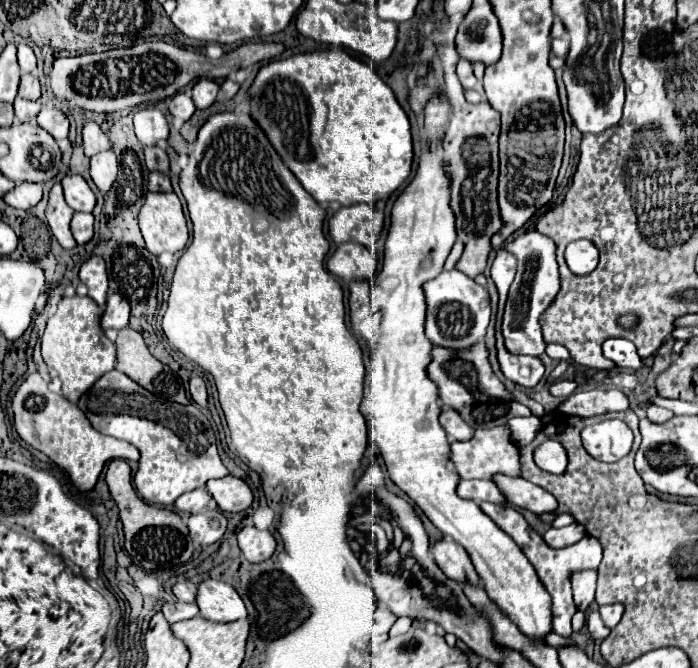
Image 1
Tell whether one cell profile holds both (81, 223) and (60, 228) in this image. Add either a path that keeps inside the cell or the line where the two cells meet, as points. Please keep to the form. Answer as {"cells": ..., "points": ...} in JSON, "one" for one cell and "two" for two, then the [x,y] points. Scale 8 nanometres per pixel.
{"cells":"two","points":[[75,212],[71,221],[71,231],[74,240],[76,240],[77,242],[78,247]]}

